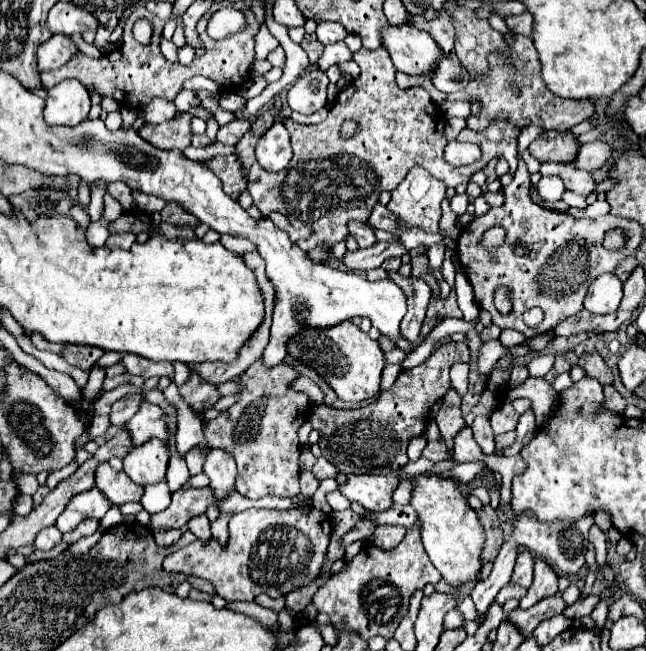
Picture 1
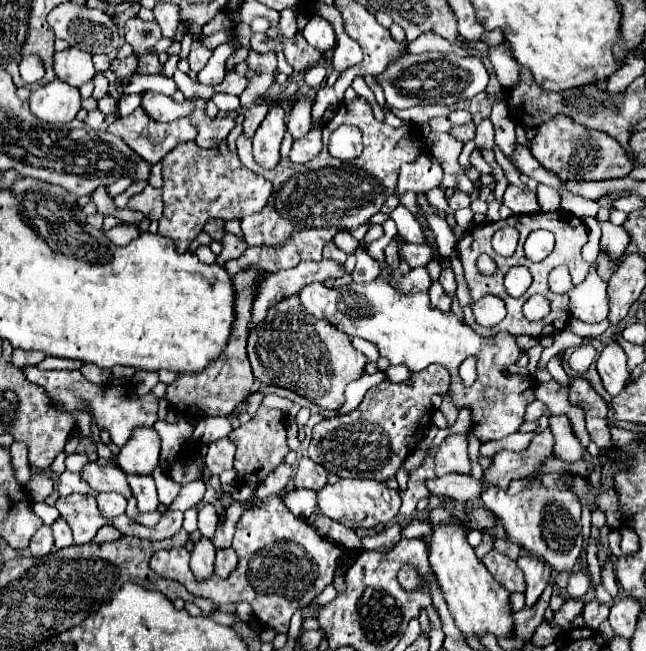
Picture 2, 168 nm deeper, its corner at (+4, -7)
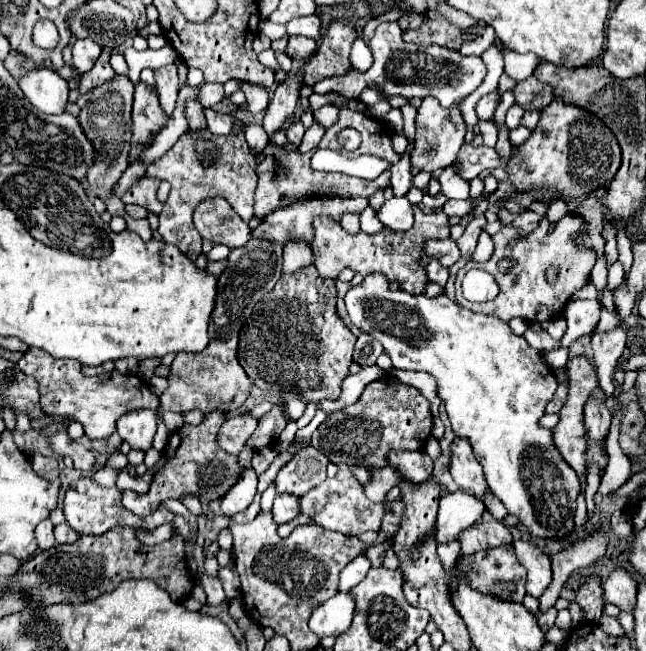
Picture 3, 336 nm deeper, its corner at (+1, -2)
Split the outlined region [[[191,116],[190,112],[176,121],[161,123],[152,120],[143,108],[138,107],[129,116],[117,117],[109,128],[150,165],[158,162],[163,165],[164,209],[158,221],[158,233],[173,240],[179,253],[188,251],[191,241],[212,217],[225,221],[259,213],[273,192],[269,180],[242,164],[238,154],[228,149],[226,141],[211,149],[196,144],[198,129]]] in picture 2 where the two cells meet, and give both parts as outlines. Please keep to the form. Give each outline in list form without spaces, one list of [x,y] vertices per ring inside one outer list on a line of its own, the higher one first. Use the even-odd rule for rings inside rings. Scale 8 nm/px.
[[[138,107],[132,114],[125,117],[117,117],[116,122],[110,126],[112,134],[120,136],[124,142],[137,152],[141,158],[148,160],[150,165],[160,163],[176,146],[188,141],[196,141],[198,129],[195,122],[191,120],[192,113],[186,113],[185,116],[176,121],[161,123],[152,120],[143,108]]]
[[[196,141],[179,144],[161,164],[164,209],[158,221],[158,233],[173,240],[179,253],[188,251],[191,241],[212,217],[225,221],[259,213],[273,192],[269,180],[242,164],[238,154],[228,149],[226,141],[211,149],[201,148]]]

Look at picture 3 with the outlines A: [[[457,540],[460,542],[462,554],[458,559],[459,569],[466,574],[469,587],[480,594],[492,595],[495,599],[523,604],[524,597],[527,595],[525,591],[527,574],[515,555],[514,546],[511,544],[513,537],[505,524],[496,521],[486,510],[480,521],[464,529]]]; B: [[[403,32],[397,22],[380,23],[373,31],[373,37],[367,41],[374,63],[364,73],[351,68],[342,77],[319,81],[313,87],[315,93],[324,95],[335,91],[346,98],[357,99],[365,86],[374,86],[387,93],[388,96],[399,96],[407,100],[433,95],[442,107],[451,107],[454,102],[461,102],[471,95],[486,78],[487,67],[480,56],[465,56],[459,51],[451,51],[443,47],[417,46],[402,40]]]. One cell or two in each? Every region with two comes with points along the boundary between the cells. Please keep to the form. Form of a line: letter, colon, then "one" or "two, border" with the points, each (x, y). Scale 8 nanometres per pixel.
A: two, border (510, 544), (501, 544), (462, 555)
B: one

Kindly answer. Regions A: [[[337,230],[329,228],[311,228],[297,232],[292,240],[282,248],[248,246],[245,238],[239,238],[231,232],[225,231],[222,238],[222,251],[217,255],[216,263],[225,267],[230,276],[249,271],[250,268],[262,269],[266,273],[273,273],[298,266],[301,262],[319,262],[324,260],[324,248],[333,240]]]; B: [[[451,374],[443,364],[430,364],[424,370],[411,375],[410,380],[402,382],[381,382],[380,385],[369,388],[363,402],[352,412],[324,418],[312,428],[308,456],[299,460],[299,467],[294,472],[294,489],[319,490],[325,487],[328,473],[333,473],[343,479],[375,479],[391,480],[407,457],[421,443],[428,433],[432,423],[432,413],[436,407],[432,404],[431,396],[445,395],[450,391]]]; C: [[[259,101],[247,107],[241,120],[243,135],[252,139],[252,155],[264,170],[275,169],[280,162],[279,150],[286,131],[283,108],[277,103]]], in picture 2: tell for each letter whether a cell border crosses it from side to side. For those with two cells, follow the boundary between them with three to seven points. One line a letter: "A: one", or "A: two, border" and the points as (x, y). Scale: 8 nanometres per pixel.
A: two, border (248, 247), (238, 256), (228, 259), (222, 265)
B: two, border (307, 456), (318, 463), (327, 473)
C: two, border (270, 104), (268, 112), (252, 138)

